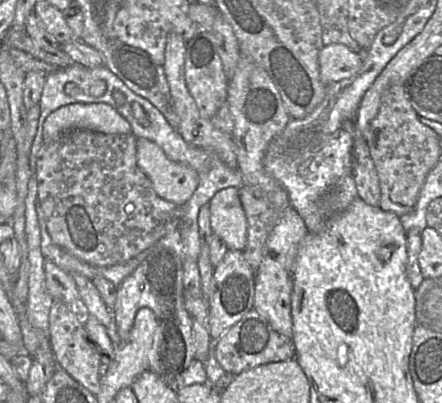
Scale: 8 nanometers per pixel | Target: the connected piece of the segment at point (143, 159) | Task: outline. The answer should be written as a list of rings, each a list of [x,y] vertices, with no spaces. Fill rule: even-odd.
[[[137,139],[137,165],[163,199],[183,204],[196,190],[199,177],[192,168],[172,161],[153,141]]]

